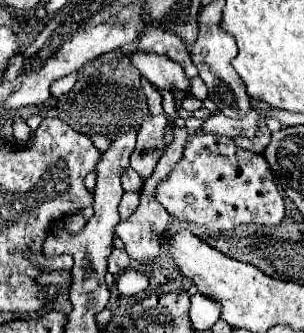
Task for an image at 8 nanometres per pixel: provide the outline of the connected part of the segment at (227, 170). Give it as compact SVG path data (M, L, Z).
M196 134L188 140L172 176L158 184L156 198L170 216L210 230L228 230L238 224L274 226L284 218L284 200L264 156L216 134Z

